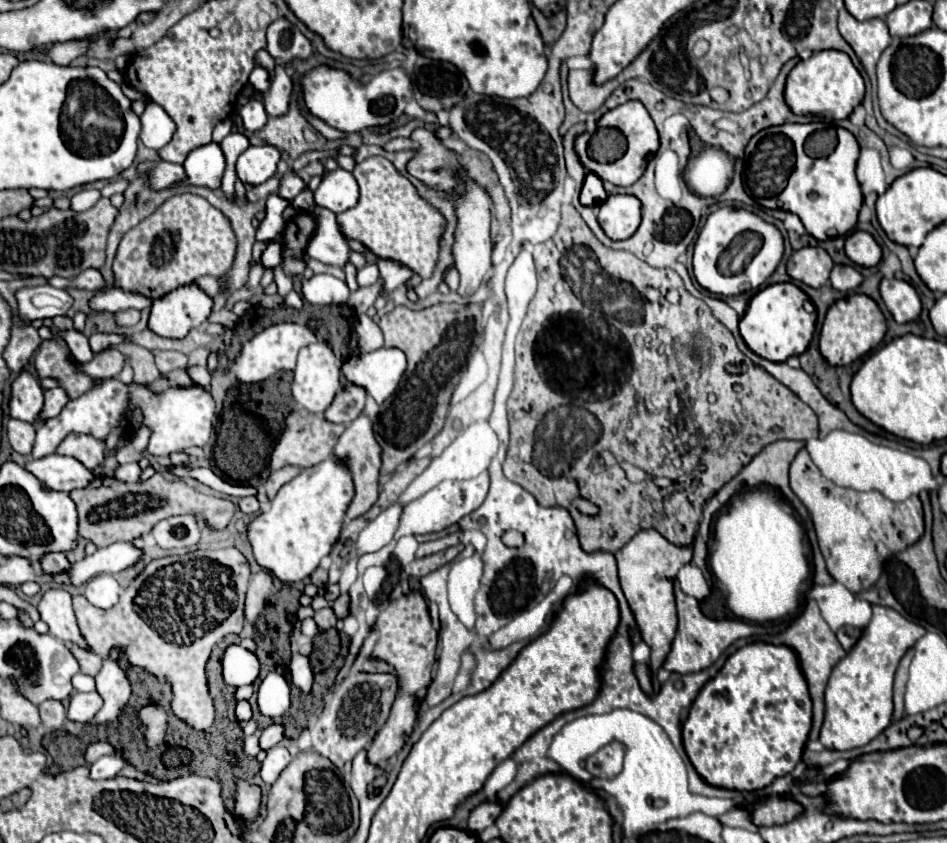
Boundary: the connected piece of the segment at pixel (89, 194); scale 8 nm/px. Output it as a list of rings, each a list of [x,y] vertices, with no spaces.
[[[82,190],[82,192],[78,192],[78,194],[74,194],[74,198],[72,198],[72,210],[76,210],[76,212],[84,212],[84,210],[88,210],[88,208],[92,208],[98,200],[100,200],[100,190]]]

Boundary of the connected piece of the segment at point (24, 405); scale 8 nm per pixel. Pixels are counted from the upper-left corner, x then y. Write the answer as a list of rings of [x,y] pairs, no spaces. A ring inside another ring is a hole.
[[[20,372],[18,378],[12,382],[12,400],[8,402],[10,416],[24,420],[24,422],[36,422],[36,416],[42,408],[44,394],[38,384],[38,380],[30,372]]]

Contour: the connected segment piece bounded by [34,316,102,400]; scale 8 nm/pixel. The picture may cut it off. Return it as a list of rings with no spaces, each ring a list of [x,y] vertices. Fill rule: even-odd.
[[[54,316],[52,318],[54,326],[52,330],[52,340],[42,340],[38,346],[38,354],[34,358],[34,368],[40,378],[54,378],[60,388],[66,390],[68,398],[74,400],[94,386],[102,384],[100,378],[92,378],[84,372],[78,370],[78,362],[72,358],[72,352],[60,332],[66,332],[72,328],[72,318],[70,316]]]

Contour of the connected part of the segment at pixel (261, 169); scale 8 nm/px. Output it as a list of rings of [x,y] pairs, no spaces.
[[[272,144],[250,146],[238,156],[236,172],[244,184],[258,186],[276,174],[280,162],[280,150]]]

